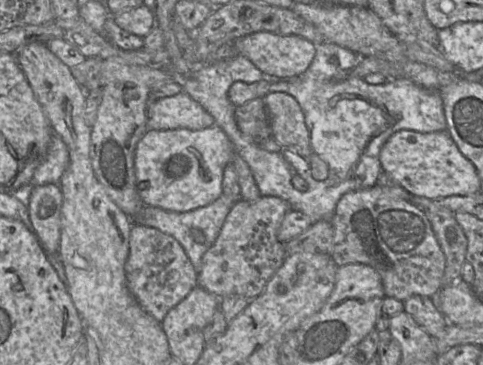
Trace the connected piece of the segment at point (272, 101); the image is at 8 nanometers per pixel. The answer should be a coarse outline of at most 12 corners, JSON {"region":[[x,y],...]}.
{"region":[[283,92],[263,101],[271,137],[309,156],[309,130],[298,101]]}

